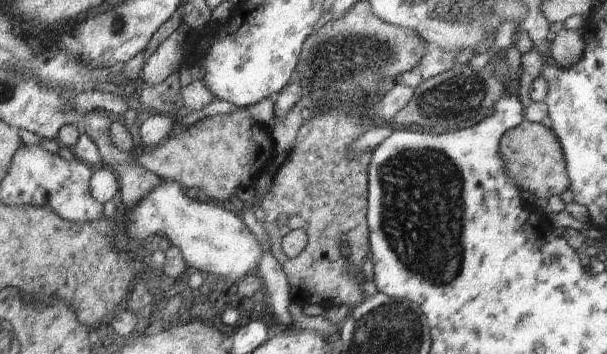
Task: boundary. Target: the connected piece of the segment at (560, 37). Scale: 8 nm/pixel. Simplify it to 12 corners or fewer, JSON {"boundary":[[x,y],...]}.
{"boundary":[[564,28],[551,38],[550,61],[576,65],[584,51],[581,31]]}

